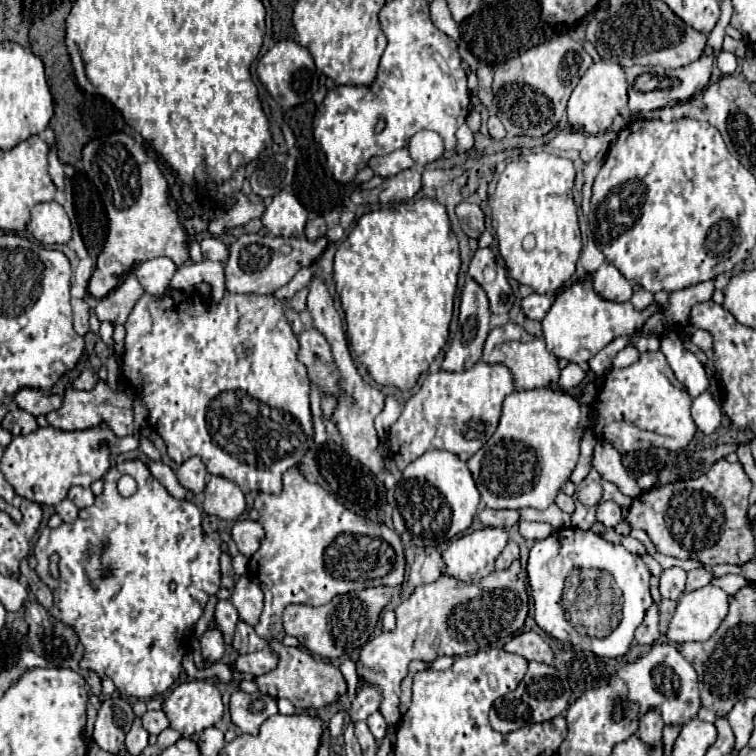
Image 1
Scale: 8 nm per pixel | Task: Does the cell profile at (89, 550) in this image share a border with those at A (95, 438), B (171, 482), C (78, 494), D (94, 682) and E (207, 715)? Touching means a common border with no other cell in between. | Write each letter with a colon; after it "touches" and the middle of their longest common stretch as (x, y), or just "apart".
A: touches (108, 470)
B: touches (163, 485)
C: touches (88, 506)
D: touches (91, 670)
E: touches (172, 687)

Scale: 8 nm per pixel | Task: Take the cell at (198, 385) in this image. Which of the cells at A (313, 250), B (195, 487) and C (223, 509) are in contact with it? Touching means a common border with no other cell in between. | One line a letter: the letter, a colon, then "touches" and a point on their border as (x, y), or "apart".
A: touches (248, 293)
B: touches (200, 460)
C: touches (229, 480)

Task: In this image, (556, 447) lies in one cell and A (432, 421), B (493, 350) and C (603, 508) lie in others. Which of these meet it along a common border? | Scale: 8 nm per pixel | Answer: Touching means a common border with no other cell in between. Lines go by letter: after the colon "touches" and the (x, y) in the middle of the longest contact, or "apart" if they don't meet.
A: touches (496, 427)
B: touches (537, 388)
C: apart

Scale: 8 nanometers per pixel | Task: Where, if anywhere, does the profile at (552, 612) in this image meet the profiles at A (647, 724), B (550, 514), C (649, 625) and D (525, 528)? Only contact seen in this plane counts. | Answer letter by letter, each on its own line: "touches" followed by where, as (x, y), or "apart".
A: apart
B: touches (562, 528)
C: touches (642, 621)
D: touches (541, 539)

